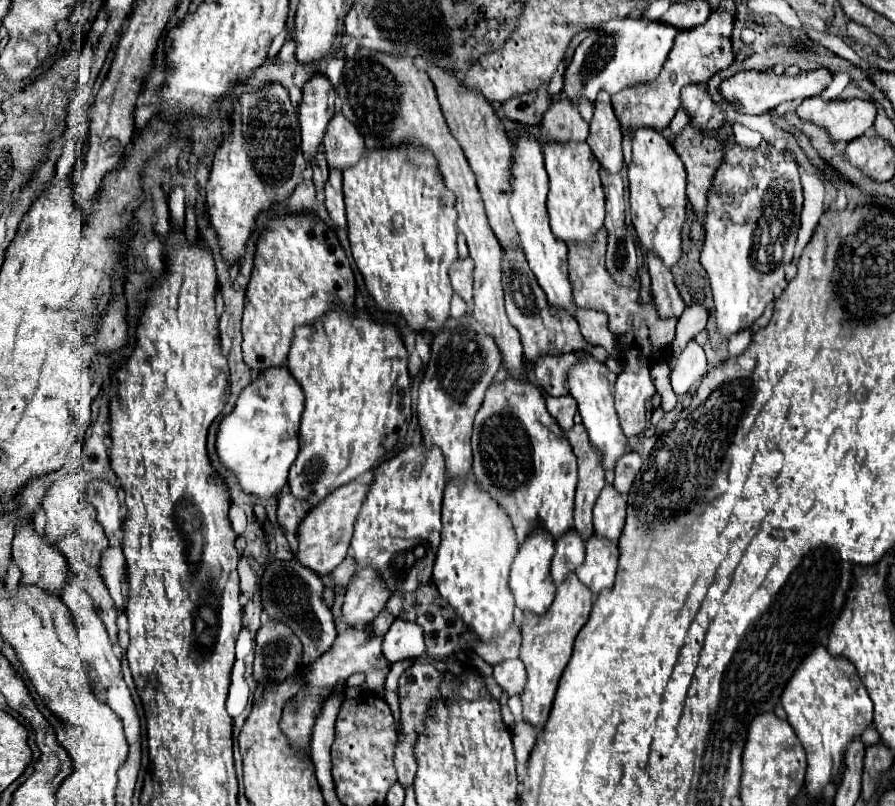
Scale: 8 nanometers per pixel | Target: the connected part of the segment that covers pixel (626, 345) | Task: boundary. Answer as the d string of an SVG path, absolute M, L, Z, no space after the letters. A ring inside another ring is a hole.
M602 228L594 236L594 244L586 242L568 242L568 280L574 290L574 304L578 308L600 310L608 314L608 330L618 340L620 348L620 364L622 372L616 378L614 386L614 408L620 420L620 428L624 436L632 438L644 432L646 426L646 400L656 394L654 382L650 378L650 368L656 360L666 360L670 352L664 352L674 342L676 318L660 318L654 306L654 298L648 302L640 300L640 284L634 286L618 286L604 264L608 244L608 232Z

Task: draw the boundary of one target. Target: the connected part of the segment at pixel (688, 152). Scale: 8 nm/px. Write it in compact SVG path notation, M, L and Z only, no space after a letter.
M688 124L676 138L674 150L686 166L686 194L694 208L704 212L706 192L710 188L710 176L722 160L722 146L712 136L704 136L692 124Z

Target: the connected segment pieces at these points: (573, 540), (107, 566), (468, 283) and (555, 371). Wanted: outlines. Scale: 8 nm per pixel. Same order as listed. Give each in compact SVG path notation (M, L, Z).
M570 528L570 532L562 534L556 540L556 554L552 558L554 582L560 584L570 572L578 568L578 564L582 564L582 560L584 560L584 540L576 528Z
M108 548L102 554L102 562L100 562L100 576L104 580L104 584L110 590L110 596L114 600L116 606L122 606L126 600L120 592L120 580L122 580L122 568L124 568L124 554L120 548Z
M458 258L452 266L450 266L450 282L456 294L462 296L464 302L472 300L472 258Z
M572 352L562 354L542 354L536 360L536 378L542 386L542 390L550 396L564 396L568 394L566 388L566 376L570 366L576 362L576 356Z

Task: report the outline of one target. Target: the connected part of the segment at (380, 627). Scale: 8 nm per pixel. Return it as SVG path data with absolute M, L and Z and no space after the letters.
M382 610L382 612L376 616L376 620L372 620L372 628L374 628L376 634L384 634L384 632L390 628L392 622L394 622L394 616L392 616L388 610Z

